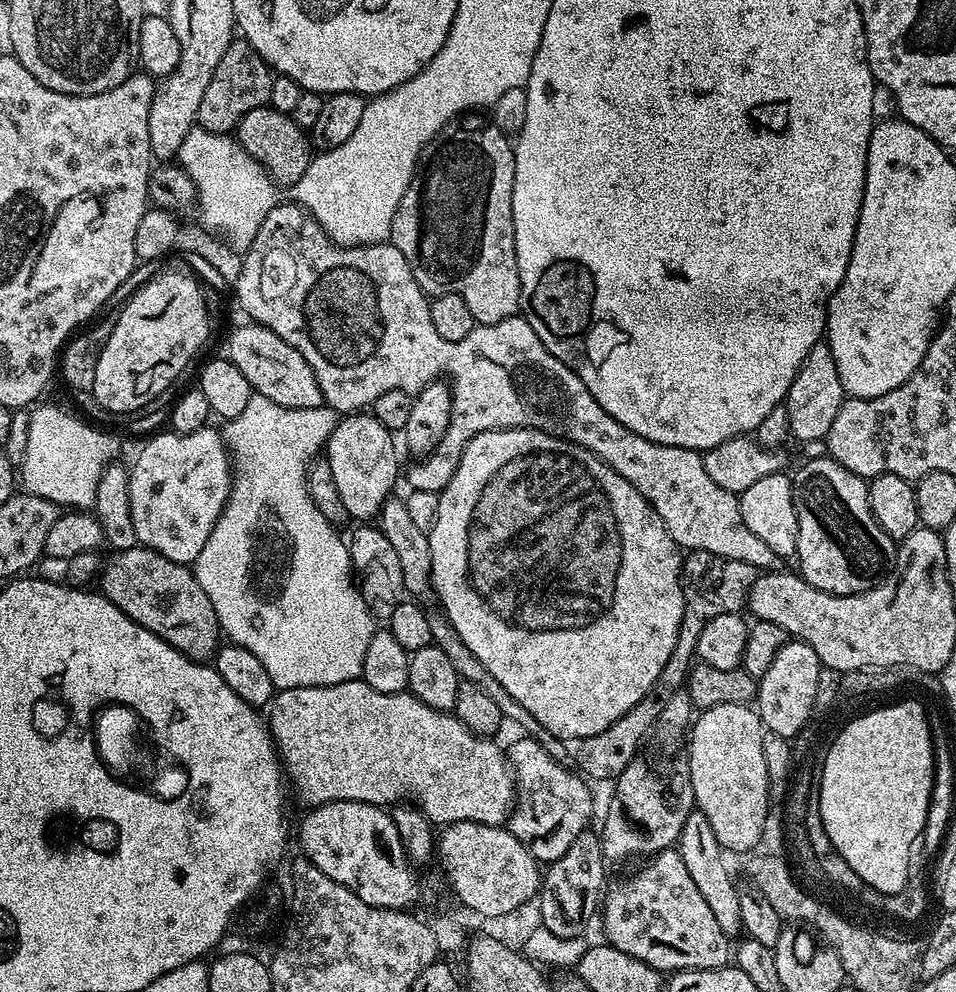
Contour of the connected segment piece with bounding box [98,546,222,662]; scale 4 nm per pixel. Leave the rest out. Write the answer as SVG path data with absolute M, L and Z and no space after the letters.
M137 546L121 552L113 551L112 557L100 572L99 591L118 610L125 612L135 623L158 634L174 650L186 654L192 660L208 662L221 647L220 623L206 598L206 590L198 586L195 571L189 565L170 562L154 550Z

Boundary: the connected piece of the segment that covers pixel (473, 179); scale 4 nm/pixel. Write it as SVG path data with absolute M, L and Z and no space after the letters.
M464 114L452 120L430 143L427 151L436 152L432 160L425 159L417 167L412 176L410 186L406 194L402 194L402 202L398 202L398 210L394 214L392 223L392 235L390 243L395 248L402 250L402 258L410 266L418 286L429 297L435 298L442 294L458 294L466 306L470 306L470 314L474 314L477 324L493 324L502 322L506 318L517 315L520 312L520 271L518 270L518 258L516 257L516 243L514 242L514 218L512 217L512 191L514 190L514 148L504 137L504 132L496 124L487 124L480 114Z

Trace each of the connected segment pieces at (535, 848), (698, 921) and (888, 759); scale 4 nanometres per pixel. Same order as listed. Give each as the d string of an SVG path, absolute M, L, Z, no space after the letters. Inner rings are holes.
M524 734L521 740L507 745L506 755L516 782L516 802L512 806L512 815L506 821L508 831L518 838L530 850L532 857L541 865L553 864L589 827L592 820L592 792L589 781L577 774L561 761Z
M675 847L666 848L641 864L644 865L629 880L620 880L605 891L602 897L603 939L622 950L622 954L646 962L646 966L656 968L661 974L725 967L730 960L730 937L722 934L714 910L710 910L706 898L702 898L698 886L694 886L694 878L686 871L686 862L682 862L679 851Z
M909 702L904 708L895 708L892 703L886 707L880 708L877 712L867 711L861 724L855 724L852 719L845 723L845 728L835 737L831 737L828 745L828 753L824 759L823 768L819 769L820 773L820 790L818 793L818 803L821 810L822 824L826 828L826 834L833 844L833 848L846 860L847 865L854 870L864 886L880 891L882 894L892 895L902 890L908 881L910 869L908 869L908 859L912 856L912 847L917 847L921 839L924 823L927 818L927 806L931 798L933 784L933 751L932 739L926 734L925 713L916 712L912 702Z

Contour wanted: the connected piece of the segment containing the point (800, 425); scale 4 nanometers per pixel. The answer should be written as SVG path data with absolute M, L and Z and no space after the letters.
M827 343L814 345L806 362L798 370L782 405L790 414L791 439L823 441L830 426L834 426L834 418L838 418L838 410L843 406L845 399L842 378L838 378L838 370L834 366L834 354L828 349Z

